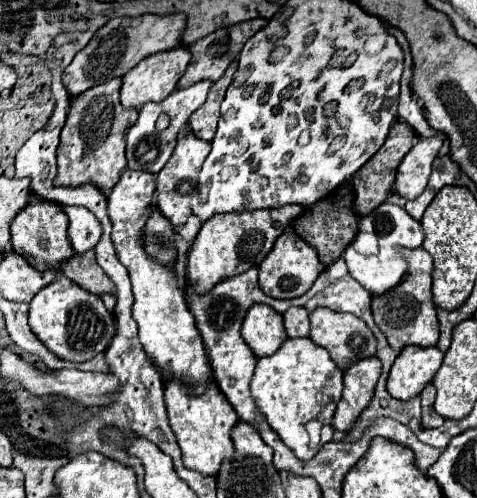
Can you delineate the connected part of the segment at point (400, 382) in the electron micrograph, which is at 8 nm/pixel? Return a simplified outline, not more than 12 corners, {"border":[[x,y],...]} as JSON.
{"border":[[410,345],[388,375],[388,393],[408,401],[442,365],[438,347]]}

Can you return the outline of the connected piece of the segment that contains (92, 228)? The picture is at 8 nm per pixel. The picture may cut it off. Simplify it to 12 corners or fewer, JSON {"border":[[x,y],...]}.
{"border":[[64,207],[68,237],[80,253],[96,247],[102,225],[84,207]]}

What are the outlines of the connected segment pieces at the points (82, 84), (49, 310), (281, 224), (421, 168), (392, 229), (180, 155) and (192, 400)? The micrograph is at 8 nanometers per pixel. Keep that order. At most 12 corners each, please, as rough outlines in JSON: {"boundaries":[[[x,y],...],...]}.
{"boundaries":[[[184,15],[116,17],[66,67],[72,97],[180,45]],[[66,275],[30,301],[32,333],[60,359],[106,351],[116,321]],[[300,205],[214,215],[188,249],[204,295],[260,265]],[[440,135],[418,139],[398,167],[396,193],[416,199],[426,189]],[[382,203],[358,223],[378,253],[344,251],[350,275],[372,295],[400,283],[400,249],[424,239],[420,221]],[[190,127],[158,173],[156,205],[172,225],[192,215],[210,143]],[[166,381],[170,427],[188,469],[232,459],[238,415],[216,383]]]}

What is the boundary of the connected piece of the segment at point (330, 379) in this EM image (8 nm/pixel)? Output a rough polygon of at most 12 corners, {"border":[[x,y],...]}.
{"border":[[310,339],[256,363],[258,409],[298,459],[312,459],[342,399],[342,369]]}

